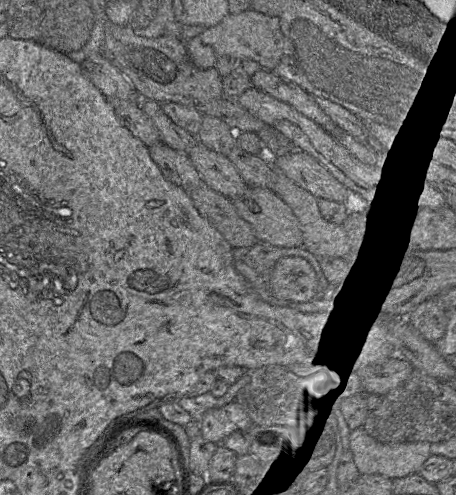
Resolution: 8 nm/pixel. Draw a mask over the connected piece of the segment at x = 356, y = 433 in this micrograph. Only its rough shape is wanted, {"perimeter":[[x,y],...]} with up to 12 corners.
{"perimeter":[[359,427],[350,450],[360,474],[390,479],[418,473],[426,441],[385,444]]}

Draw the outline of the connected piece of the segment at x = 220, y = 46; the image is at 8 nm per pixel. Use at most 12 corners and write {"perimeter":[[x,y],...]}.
{"perimeter":[[251,8],[197,37],[217,57],[272,71],[283,55],[278,19]]}

